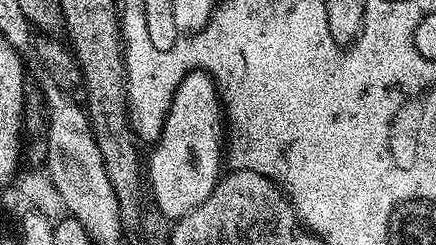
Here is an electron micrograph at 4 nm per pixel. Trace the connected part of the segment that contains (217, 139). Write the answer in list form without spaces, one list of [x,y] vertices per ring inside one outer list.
[[[193,70],[178,83],[154,144],[150,164],[148,160],[149,193],[150,190],[154,193],[157,213],[171,220],[183,218],[212,196],[218,179],[224,174],[222,100],[218,97],[218,84],[205,70]]]

